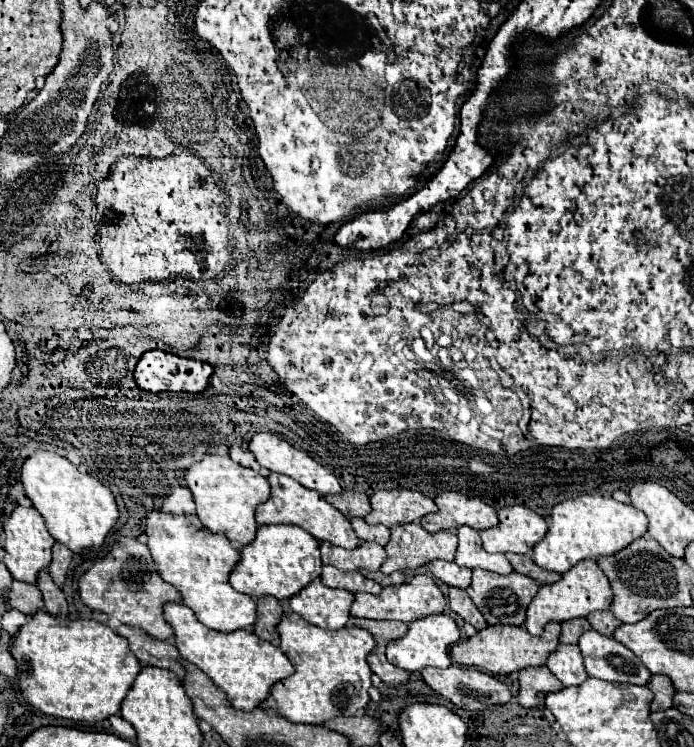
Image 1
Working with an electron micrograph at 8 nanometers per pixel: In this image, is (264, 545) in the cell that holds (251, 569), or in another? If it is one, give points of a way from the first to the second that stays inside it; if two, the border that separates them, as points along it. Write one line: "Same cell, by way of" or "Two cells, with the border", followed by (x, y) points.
Same cell, by way of (254, 569)

